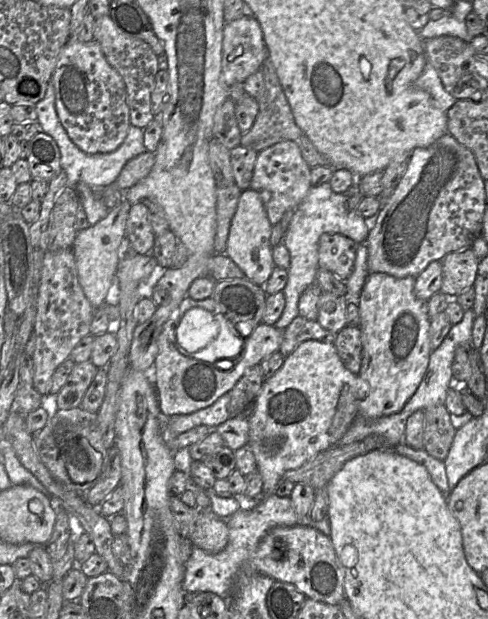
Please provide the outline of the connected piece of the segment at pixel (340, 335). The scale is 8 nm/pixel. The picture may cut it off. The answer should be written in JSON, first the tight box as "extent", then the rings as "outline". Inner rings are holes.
{"extent":[333,325,362,374],"outline":[[[346,325],[336,334],[333,344],[344,366],[352,373],[358,374],[362,361],[360,328]]]}

